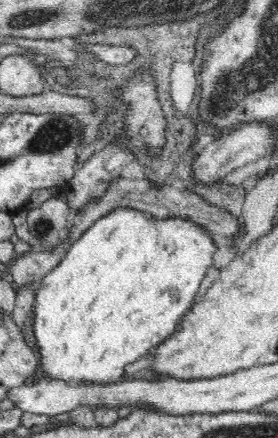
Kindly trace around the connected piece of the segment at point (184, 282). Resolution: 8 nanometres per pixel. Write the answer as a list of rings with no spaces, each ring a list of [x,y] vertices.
[[[118,206],[109,214],[102,216],[73,242],[64,254],[61,263],[39,282],[35,307],[33,307],[35,321],[33,338],[37,339],[36,352],[37,357],[39,357],[40,376],[52,377],[69,383],[91,381],[99,384],[118,383],[127,378],[123,375],[123,368],[127,364],[133,364],[140,357],[147,355],[156,345],[163,343],[176,332],[179,318],[187,312],[187,308],[192,306],[202,282],[205,281],[207,276],[212,276],[214,273],[213,254],[215,252],[218,252],[218,247],[211,234],[207,233],[207,230],[204,230],[199,224],[181,216],[159,219],[151,213],[125,206]]]

